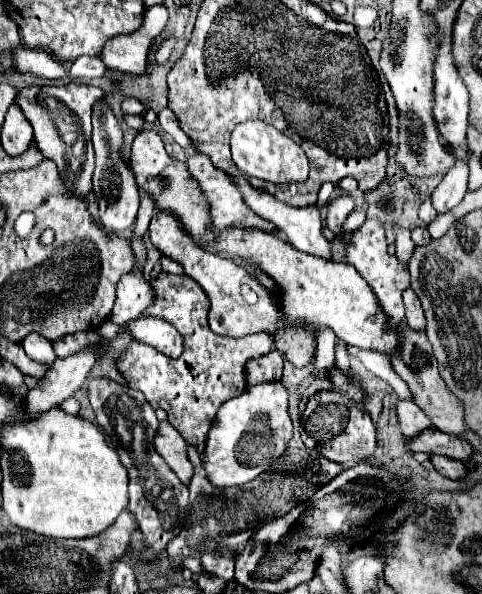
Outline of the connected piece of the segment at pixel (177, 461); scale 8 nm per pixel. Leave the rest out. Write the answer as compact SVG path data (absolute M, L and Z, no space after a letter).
M160 422L152 446L166 460L170 470L174 470L174 474L180 476L184 484L188 484L192 478L192 464L186 458L186 442L178 430L168 422Z

